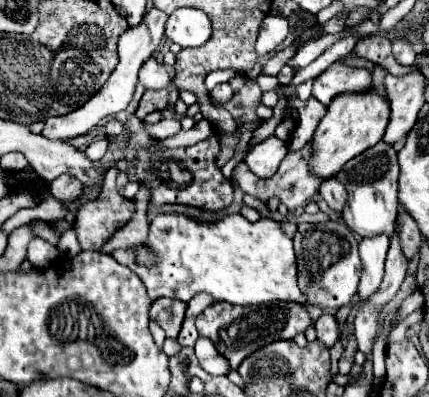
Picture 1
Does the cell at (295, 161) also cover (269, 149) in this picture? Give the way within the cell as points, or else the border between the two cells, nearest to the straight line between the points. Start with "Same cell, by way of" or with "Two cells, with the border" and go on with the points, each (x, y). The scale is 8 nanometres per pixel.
Two cells, with the border (243, 160), (256, 176), (268, 179), (275, 175), (282, 160), (284, 160), (288, 153)

